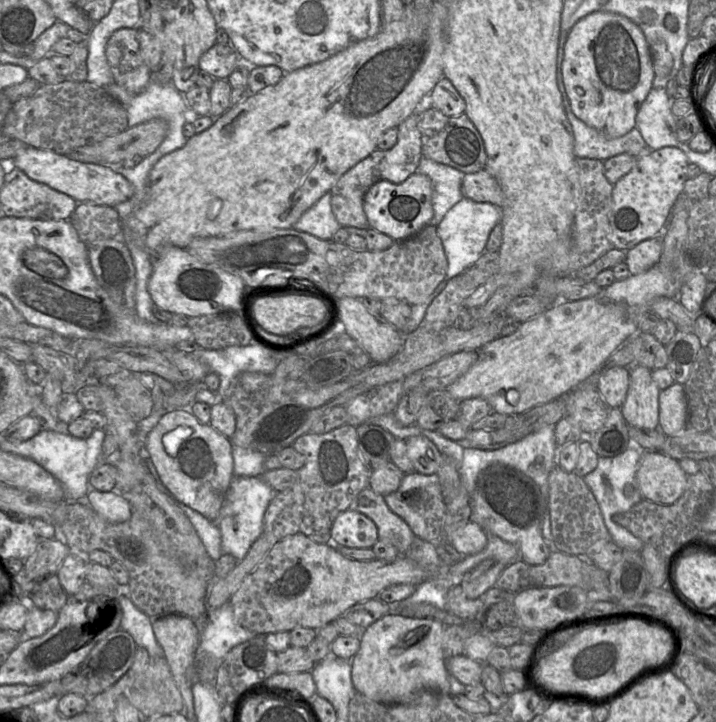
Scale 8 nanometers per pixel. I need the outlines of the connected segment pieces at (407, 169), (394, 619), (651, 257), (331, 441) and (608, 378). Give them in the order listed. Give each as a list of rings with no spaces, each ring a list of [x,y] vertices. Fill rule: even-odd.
[[[415,112],[398,127],[397,143],[388,150],[376,149],[344,173],[331,189],[331,208],[341,227],[368,229],[369,223],[363,209],[366,191],[376,182],[387,180],[395,184],[404,182],[416,172],[422,156],[423,136],[418,129],[419,113]]]
[[[392,610],[365,628],[360,648],[350,661],[355,691],[385,704],[409,703],[424,690],[450,694],[442,648],[444,627],[439,619],[408,618]]]
[[[655,235],[626,251],[626,264],[632,275],[646,272],[656,265],[662,254],[663,236]]]
[[[345,424],[324,434],[306,433],[291,445],[305,458],[304,465],[297,470],[297,482],[283,491],[278,491],[269,503],[263,524],[263,534],[272,535],[278,541],[297,533],[302,533],[317,543],[332,543],[331,528],[340,512],[353,507],[357,495],[370,486],[368,468],[358,450],[357,428]]]
[[[611,367],[599,374],[595,387],[610,408],[621,408],[627,396],[629,380],[629,367]]]

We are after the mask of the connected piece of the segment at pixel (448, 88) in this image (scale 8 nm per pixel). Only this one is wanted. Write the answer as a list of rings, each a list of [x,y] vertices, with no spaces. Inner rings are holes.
[[[446,77],[440,78],[427,97],[426,105],[433,107],[448,118],[465,113],[466,103]]]

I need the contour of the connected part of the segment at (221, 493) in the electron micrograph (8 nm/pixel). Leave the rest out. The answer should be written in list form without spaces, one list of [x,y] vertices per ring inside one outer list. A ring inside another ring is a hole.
[[[181,409],[166,412],[149,432],[144,444],[163,485],[178,501],[214,523],[219,520],[234,478],[232,447],[229,438]]]

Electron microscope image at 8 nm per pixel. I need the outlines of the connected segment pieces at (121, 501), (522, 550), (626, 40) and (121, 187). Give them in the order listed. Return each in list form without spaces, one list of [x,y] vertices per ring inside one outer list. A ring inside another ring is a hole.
[[[90,488],[85,501],[96,513],[110,522],[125,522],[131,517],[129,502],[115,490],[103,492]]]
[[[501,463],[487,466],[480,472],[474,491],[471,494],[470,521],[478,524],[485,532],[491,532],[502,540],[515,545],[519,551],[519,559],[531,565],[543,564],[550,554],[551,548],[542,537],[541,527],[544,515],[544,499],[538,485],[524,473]]]
[[[592,12],[571,28],[564,45],[564,87],[573,114],[607,138],[619,138],[636,125],[636,114],[655,77],[649,45],[641,28],[611,12]]]
[[[28,146],[12,159],[10,166],[20,169],[30,179],[72,197],[77,203],[94,203],[115,207],[132,196],[132,185],[122,175],[113,171],[110,166],[82,163],[51,150]]]

